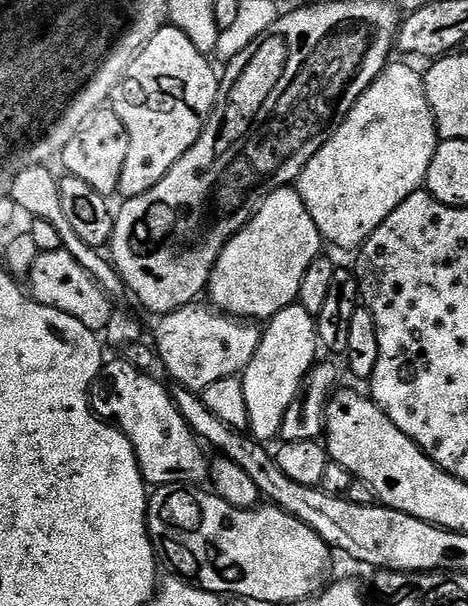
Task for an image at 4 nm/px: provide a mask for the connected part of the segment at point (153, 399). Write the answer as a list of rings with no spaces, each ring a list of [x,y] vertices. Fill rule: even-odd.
[[[128,358],[113,359],[102,366],[93,383],[93,411],[106,423],[120,429],[135,449],[137,464],[146,484],[154,488],[173,483],[201,485],[210,478],[211,463],[197,434],[189,428],[179,413],[170,388],[164,387],[147,371],[129,363]]]

